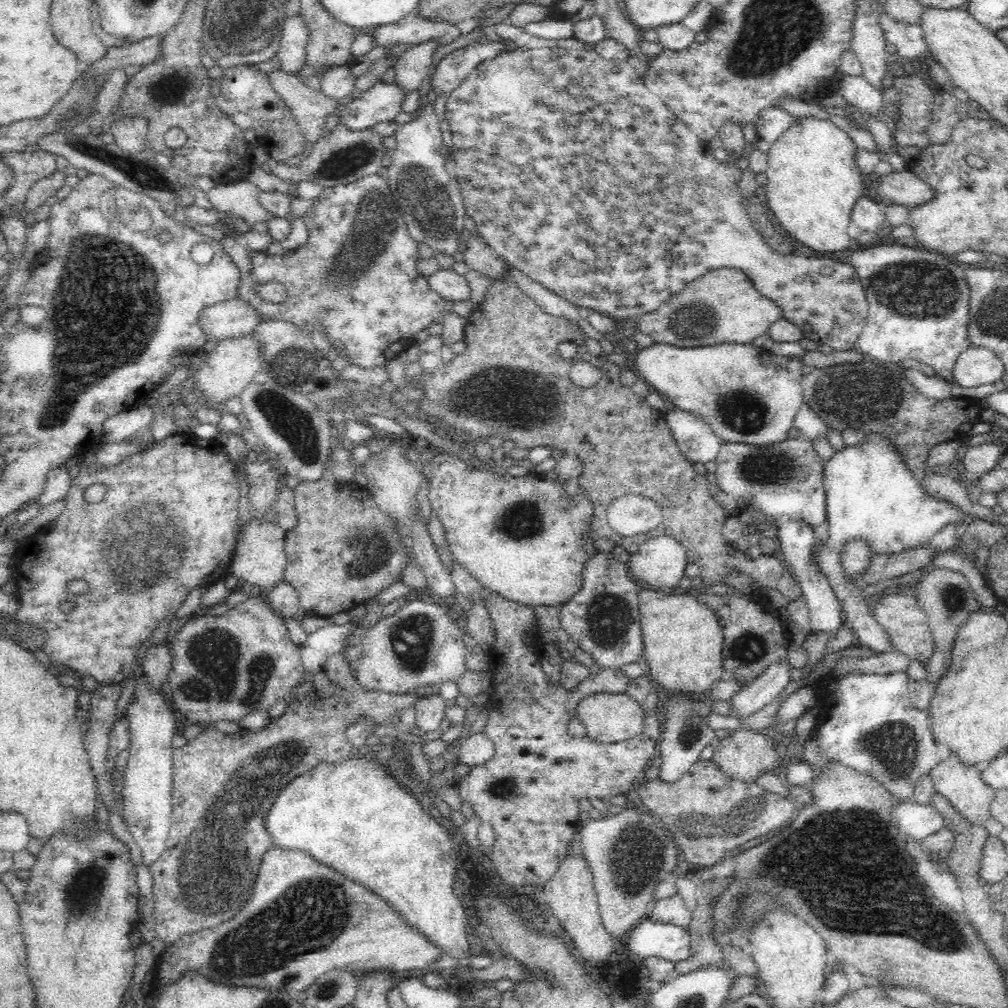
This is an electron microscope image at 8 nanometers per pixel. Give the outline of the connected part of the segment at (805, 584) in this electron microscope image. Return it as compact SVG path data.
M798 520L781 521L775 527L773 534L777 543L780 543L780 558L797 577L801 591L805 596L811 626L810 632L826 633L828 638L834 637L838 628L846 621L842 621L842 608L834 596L834 591L830 589L828 579L822 573L818 573L810 561L812 560L812 546L819 541L814 534L814 528L811 528L806 522L799 522Z

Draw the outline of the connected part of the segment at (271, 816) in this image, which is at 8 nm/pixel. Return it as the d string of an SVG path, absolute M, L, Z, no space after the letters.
M366 754L335 765L322 763L315 766L279 792L273 801L274 808L264 816L266 831L270 832L276 847L304 851L374 892L411 928L442 950L442 954L464 954L469 949L466 914L453 890L458 867L463 868L458 846L452 842L450 831L438 824L432 814L426 814L414 796L398 784L387 765L372 762Z

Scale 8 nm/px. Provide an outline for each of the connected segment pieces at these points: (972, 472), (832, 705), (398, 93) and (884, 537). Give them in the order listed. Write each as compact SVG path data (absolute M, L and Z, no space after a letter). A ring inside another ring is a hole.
M984 442L976 447L961 451L959 461L966 468L962 481L972 484L974 478L980 478L990 470L996 469L998 461L1003 458L1002 443Z
M906 671L884 675L847 673L842 677L834 677L829 684L823 684L821 679L818 679L814 685L820 712L816 717L816 725L811 731L819 752L823 758L826 758L824 766L830 761L836 761L862 775L870 775L892 795L892 798L898 798L902 803L914 801L916 783L924 775L930 775L931 770L941 761L929 725L928 713L912 706L909 697L909 680L910 676Z
M376 83L340 108L338 122L344 123L350 131L361 131L370 129L378 122L392 121L402 112L400 104L404 97L398 83Z
M876 434L860 446L846 447L825 462L823 474L828 521L827 544L834 549L850 541L866 541L872 556L903 553L928 545L947 525L976 520L951 502L929 495L906 467L892 441Z

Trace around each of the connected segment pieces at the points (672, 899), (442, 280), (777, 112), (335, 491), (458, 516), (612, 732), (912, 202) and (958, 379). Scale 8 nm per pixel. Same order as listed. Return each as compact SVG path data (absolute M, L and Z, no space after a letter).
M678 893L653 902L649 910L649 916L656 922L674 924L683 930L689 930L691 912L686 910L684 900Z
M441 268L428 276L427 281L430 289L441 294L450 303L467 300L470 294L465 276L457 274L451 268Z
M782 107L763 110L755 126L757 136L753 147L767 154L774 142L795 123L796 119L799 118Z
M332 451L328 454L327 462L324 465L324 474L320 480L314 480L314 482L308 482L302 480L298 483L295 491L295 508L294 512L297 516L297 524L295 528L285 532L284 540L284 552L287 556L287 565L283 572L283 580L292 585L299 596L299 606L302 607L306 613L316 617L329 617L331 614L336 614L339 611L347 611L364 603L368 598L373 598L381 590L388 588L393 582L399 580L400 572L402 568L406 566L406 551L402 549L402 545L399 542L399 536L397 536L397 526L393 524L388 515L378 508L376 501L370 497L370 493L366 491L366 488L361 485L348 485L343 482L339 482L333 478L334 472L332 472Z
M444 452L434 456L425 466L418 467L429 486L427 498L431 512L440 519L440 523L444 527L446 542L452 556L454 556L454 562L468 570L477 581L480 581L484 588L487 588L488 592L502 595L508 600L532 607L538 605L550 606L550 604L559 605L562 602L566 602L566 600L570 600L580 590L580 586L582 586L582 566L584 566L586 560L590 560L597 553L596 549L594 549L593 541L589 541L587 538L592 521L592 501L582 495L581 488L577 495L566 499L562 495L564 494L562 484L564 484L565 480L537 474L513 477L512 475L500 476L500 474L493 474L488 472L488 470L482 472L482 470L471 468L468 464L462 462L460 458Z
M594 693L578 700L575 718L584 725L586 735L601 743L612 744L642 733L644 713L642 707L628 694Z
M894 169L891 173L880 175L876 184L878 186L872 191L882 200L890 200L893 204L902 204L908 208L934 199L929 184L908 170Z
M982 346L968 347L958 355L950 381L964 388L976 388L1000 380L1004 363Z

